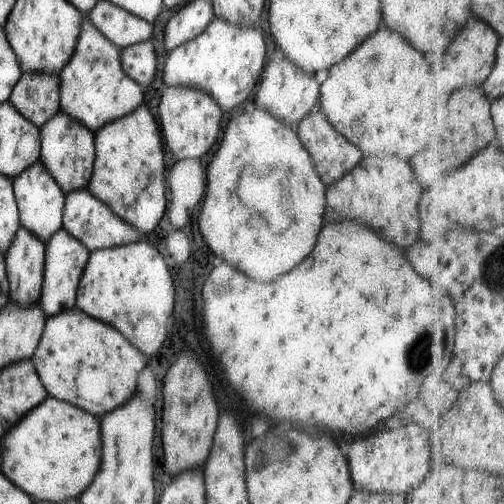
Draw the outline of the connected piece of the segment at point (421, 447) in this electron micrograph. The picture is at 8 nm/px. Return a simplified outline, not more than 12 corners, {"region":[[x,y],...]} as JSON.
{"region":[[429,429],[354,438],[352,486],[407,494],[430,472]]}

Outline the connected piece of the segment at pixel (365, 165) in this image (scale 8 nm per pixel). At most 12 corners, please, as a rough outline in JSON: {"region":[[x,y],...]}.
{"region":[[363,156],[326,187],[323,226],[360,218],[408,248],[420,236],[415,170]]}

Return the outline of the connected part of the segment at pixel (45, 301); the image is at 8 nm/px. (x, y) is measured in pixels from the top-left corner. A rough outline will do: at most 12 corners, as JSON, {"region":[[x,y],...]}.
{"region":[[60,228],[48,239],[38,301],[46,318],[76,307],[90,250]]}

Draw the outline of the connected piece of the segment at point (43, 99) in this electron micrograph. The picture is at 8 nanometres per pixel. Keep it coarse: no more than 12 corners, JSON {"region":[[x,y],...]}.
{"region":[[24,73],[12,106],[38,128],[60,112],[57,74]]}

